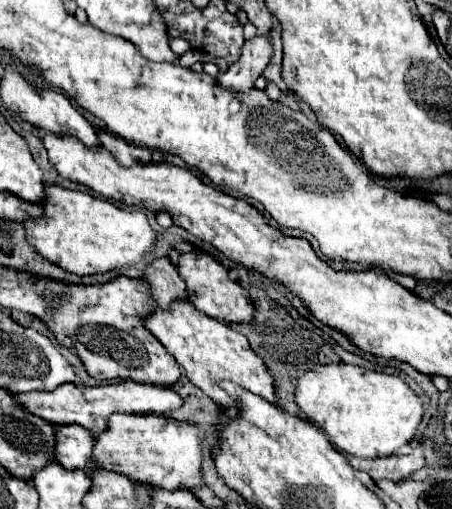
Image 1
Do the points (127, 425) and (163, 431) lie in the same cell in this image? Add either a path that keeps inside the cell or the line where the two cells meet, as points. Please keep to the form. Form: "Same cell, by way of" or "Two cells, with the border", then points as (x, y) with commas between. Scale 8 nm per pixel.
Same cell, by way of (150, 429), (158, 436)

